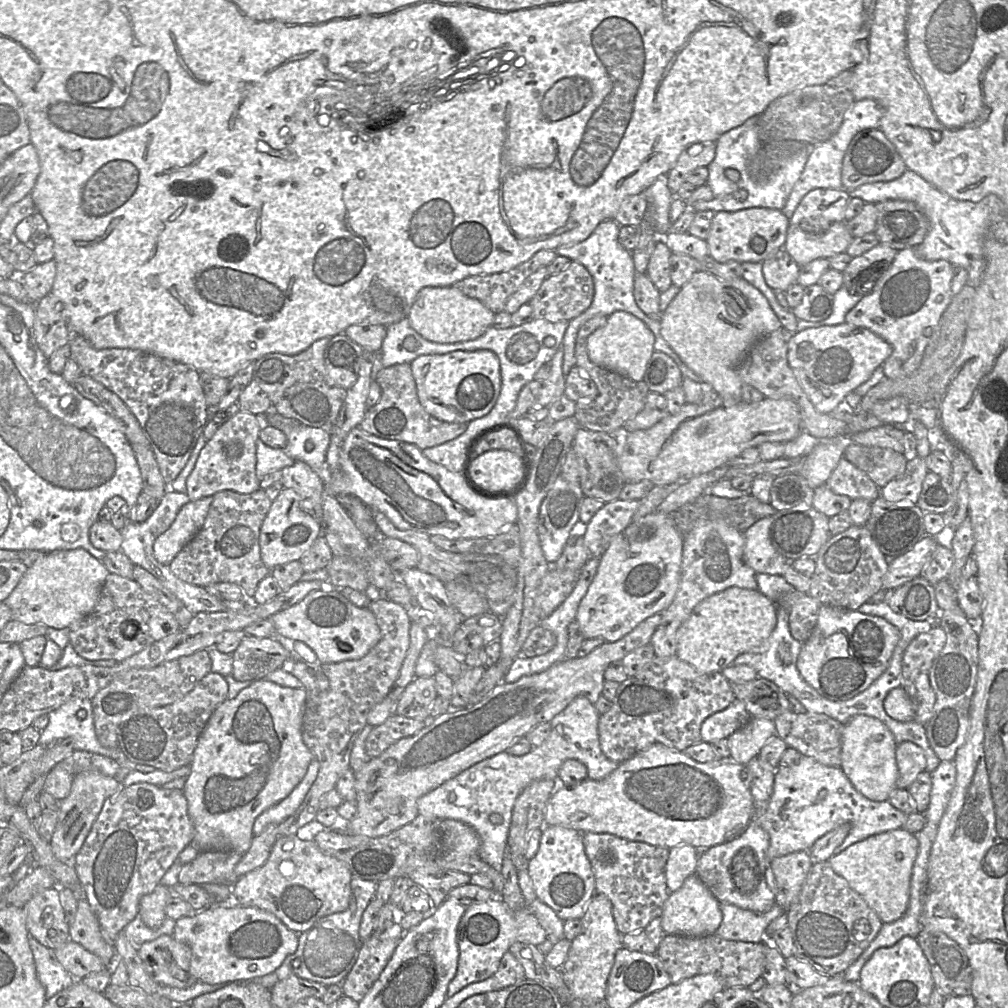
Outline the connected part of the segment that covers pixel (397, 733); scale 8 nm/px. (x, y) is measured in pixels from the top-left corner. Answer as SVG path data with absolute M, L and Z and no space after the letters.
M394 713L372 729L365 741L366 753L371 758L375 758L398 740L413 736L425 725L425 721Z

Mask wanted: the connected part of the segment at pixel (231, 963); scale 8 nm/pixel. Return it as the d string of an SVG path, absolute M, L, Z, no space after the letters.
M208 907L193 912L175 921L174 939L191 949L189 971L197 982L212 985L225 985L233 982L246 982L274 972L286 956L293 954L298 947L299 934L290 930L274 914L255 907Z

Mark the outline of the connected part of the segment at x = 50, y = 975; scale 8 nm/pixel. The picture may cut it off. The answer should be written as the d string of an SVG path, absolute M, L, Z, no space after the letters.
M30 934L28 942L34 958L37 978L45 989L46 999L69 988L76 979L62 967L53 951L40 944Z

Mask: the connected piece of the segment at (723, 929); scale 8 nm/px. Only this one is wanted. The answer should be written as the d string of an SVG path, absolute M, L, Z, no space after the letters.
M720 903L720 910L722 921L714 934L726 940L752 943L764 942L766 928L784 912L784 909L776 903L763 913L729 903Z

